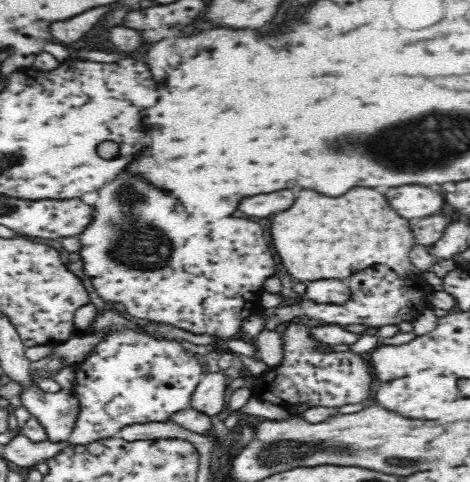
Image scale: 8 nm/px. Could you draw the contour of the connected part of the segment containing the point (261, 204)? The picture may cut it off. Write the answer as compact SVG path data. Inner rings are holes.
M294 190L262 194L262 198L250 198L250 202L246 202L246 206L242 206L242 212L246 212L248 216L256 216L256 218L280 214L282 210L286 212L286 210L290 210L290 206L294 206L296 196L298 196L298 192L294 192Z

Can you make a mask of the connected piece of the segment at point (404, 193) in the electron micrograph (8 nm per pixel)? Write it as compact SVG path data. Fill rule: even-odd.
M398 186L384 192L388 204L396 210L398 216L426 218L436 214L442 208L442 196L424 188L424 186Z

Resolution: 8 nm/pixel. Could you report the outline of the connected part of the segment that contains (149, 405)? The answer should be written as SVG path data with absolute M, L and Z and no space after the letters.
M97 310L82 336L101 336L86 359L75 365L75 391L80 399L81 416L68 443L87 445L103 438L116 437L116 433L132 424L169 421L170 416L188 408L192 394L205 373L202 358L184 350L178 340L156 338L142 330L142 325L128 320L125 314L110 310Z

